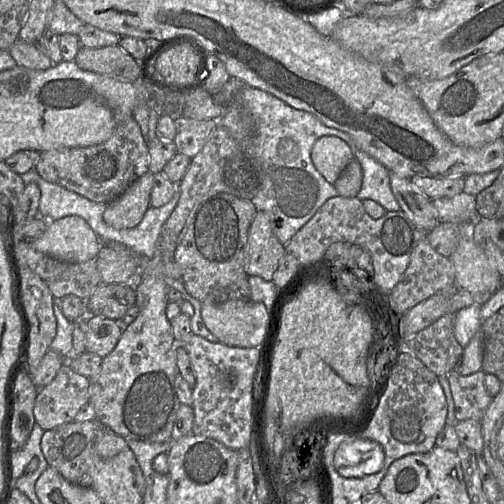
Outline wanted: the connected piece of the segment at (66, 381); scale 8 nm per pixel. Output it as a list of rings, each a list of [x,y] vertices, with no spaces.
[[[64,363],[52,382],[38,390],[33,410],[35,422],[46,431],[74,421],[80,408],[89,402],[89,386],[89,378],[74,372],[68,363]]]

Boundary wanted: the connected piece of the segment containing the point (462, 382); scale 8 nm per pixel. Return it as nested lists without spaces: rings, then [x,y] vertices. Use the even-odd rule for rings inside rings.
[[[455,370],[447,374],[458,421],[475,419],[481,421],[493,397],[485,387],[485,372],[460,375]]]

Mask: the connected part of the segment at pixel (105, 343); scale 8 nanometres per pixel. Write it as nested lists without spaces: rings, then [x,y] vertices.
[[[90,315],[87,322],[86,349],[104,358],[116,347],[122,333],[116,320]]]

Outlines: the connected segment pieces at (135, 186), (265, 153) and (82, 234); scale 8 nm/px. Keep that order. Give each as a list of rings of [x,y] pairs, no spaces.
[[[147,171],[134,181],[117,199],[107,204],[103,220],[115,229],[136,227],[150,206],[154,174]]]
[[[248,85],[242,86],[233,97],[224,115],[218,120],[218,124],[222,125],[243,151],[259,165],[262,171],[262,184],[252,202],[257,211],[263,211],[268,215],[273,233],[285,246],[328,199],[339,196],[334,185],[327,182],[317,171],[311,159],[312,147],[316,140],[322,136],[333,135],[343,139],[350,146],[354,158],[360,162],[363,181],[356,196],[358,199],[374,200],[383,206],[386,211],[401,210],[391,189],[389,170],[359,149],[349,134],[324,125],[313,114],[295,109],[268,92]]]
[[[75,215],[47,221],[45,232],[31,244],[39,252],[70,263],[96,258],[103,245],[89,224]]]

